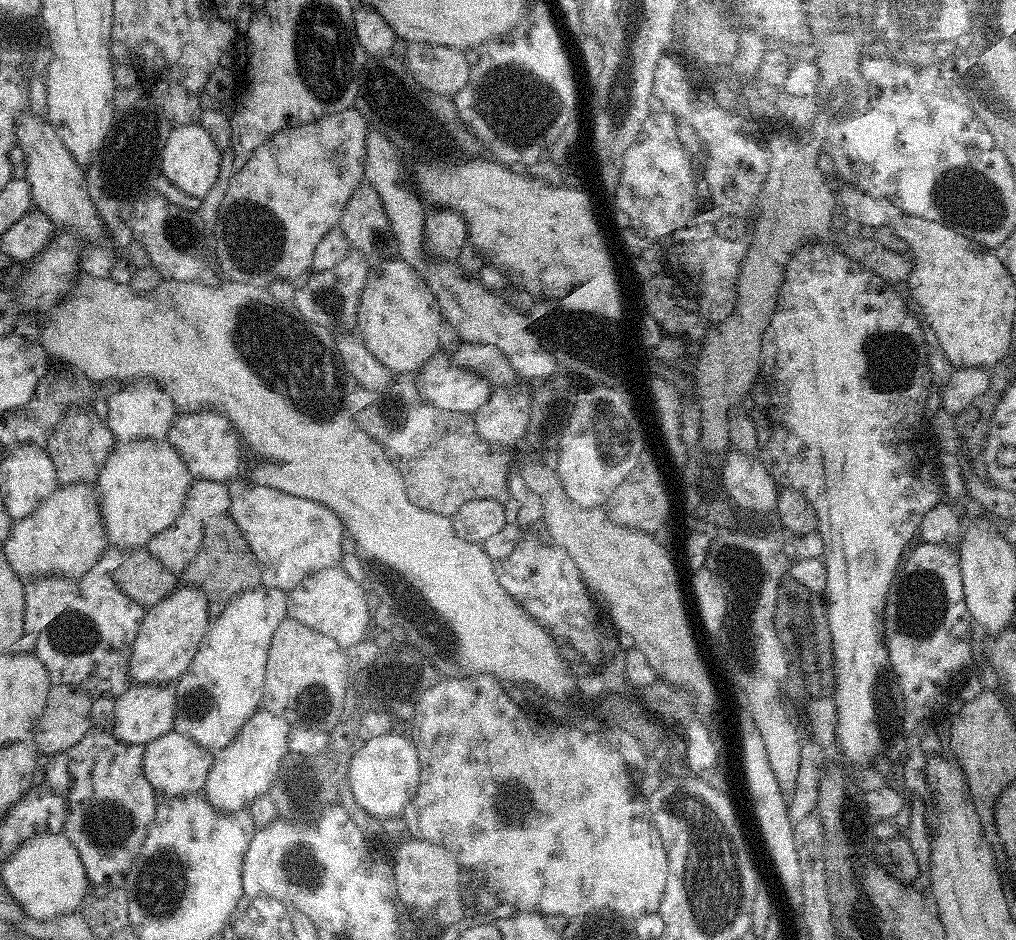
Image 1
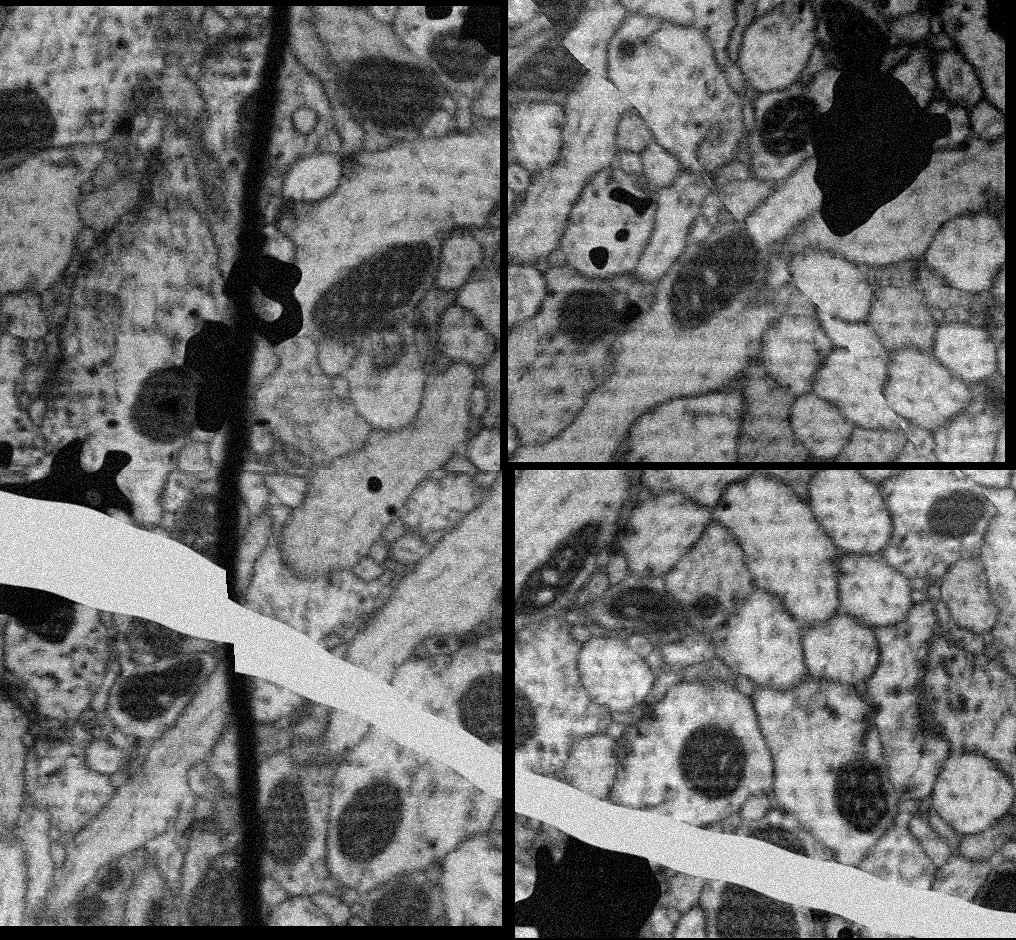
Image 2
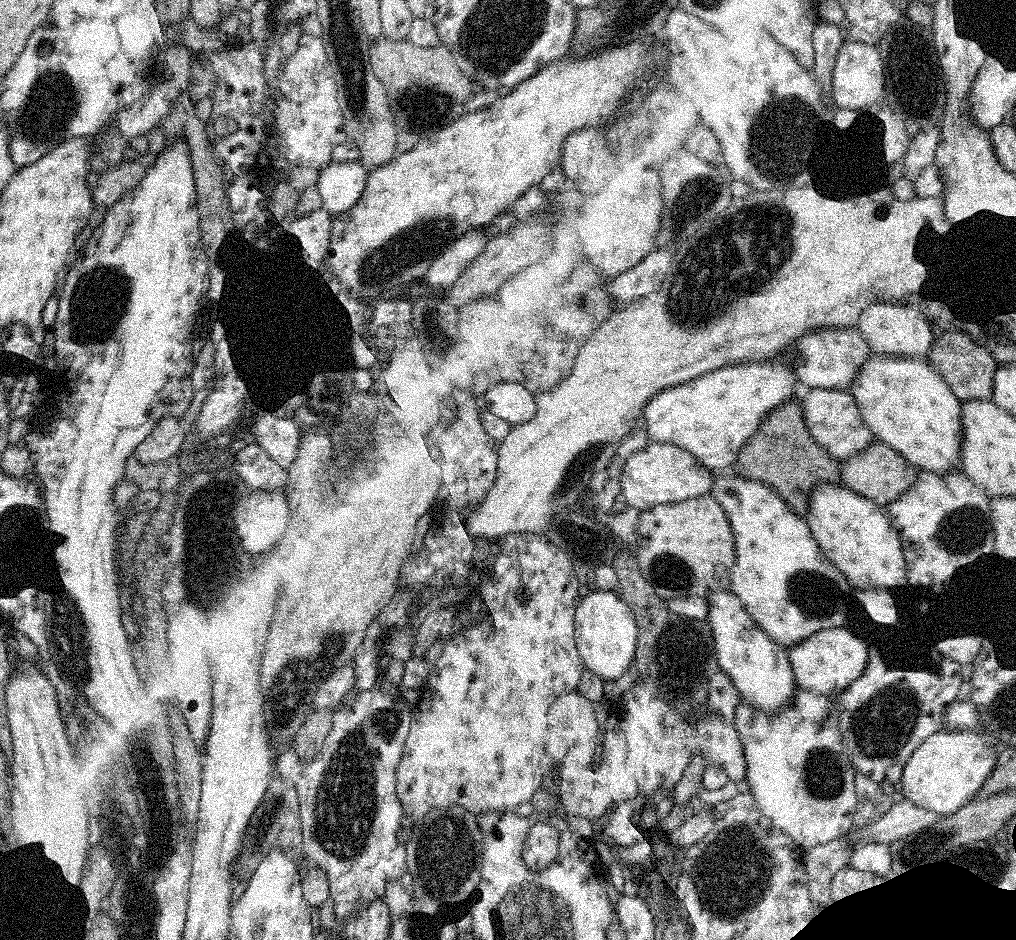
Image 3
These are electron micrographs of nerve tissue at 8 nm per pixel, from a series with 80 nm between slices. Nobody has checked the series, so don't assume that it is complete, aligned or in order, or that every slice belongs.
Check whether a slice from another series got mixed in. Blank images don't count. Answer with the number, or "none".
none

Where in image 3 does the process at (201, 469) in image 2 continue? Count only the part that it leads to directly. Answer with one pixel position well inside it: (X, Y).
(166, 439)

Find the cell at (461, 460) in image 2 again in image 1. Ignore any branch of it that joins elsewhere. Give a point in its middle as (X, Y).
(500, 545)

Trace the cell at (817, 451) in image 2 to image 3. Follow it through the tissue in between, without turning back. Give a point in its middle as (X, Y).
(832, 416)

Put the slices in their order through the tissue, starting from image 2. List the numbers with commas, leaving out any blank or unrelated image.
2, 1, 3

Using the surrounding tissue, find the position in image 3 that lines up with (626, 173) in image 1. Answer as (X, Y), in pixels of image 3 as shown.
(338, 105)

